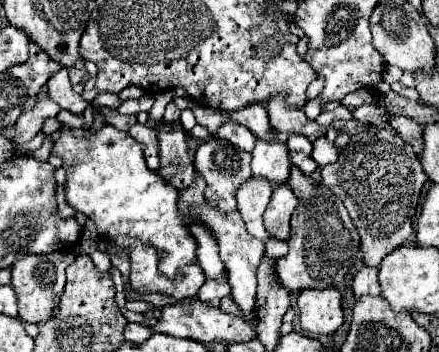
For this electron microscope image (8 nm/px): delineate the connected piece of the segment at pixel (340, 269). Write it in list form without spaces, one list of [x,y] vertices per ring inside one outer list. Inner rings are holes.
[[[294,164],[290,166],[288,186],[300,202],[292,214],[292,234],[288,240],[290,250],[278,260],[280,282],[292,292],[304,288],[322,290],[336,286],[358,258],[358,230],[350,220],[342,200],[326,186],[320,186],[320,182],[314,182],[310,176],[302,174]]]

